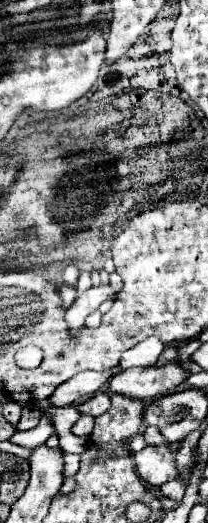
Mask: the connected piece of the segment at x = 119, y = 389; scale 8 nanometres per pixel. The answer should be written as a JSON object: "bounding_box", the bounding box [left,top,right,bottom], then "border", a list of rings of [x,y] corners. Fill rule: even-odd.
{"bounding_box":[108,360,188,400],"border":[[[178,360],[168,362],[160,368],[130,368],[110,378],[108,390],[112,394],[122,394],[128,398],[150,400],[162,394],[170,394],[186,378],[186,374],[188,372],[178,366]]]}

